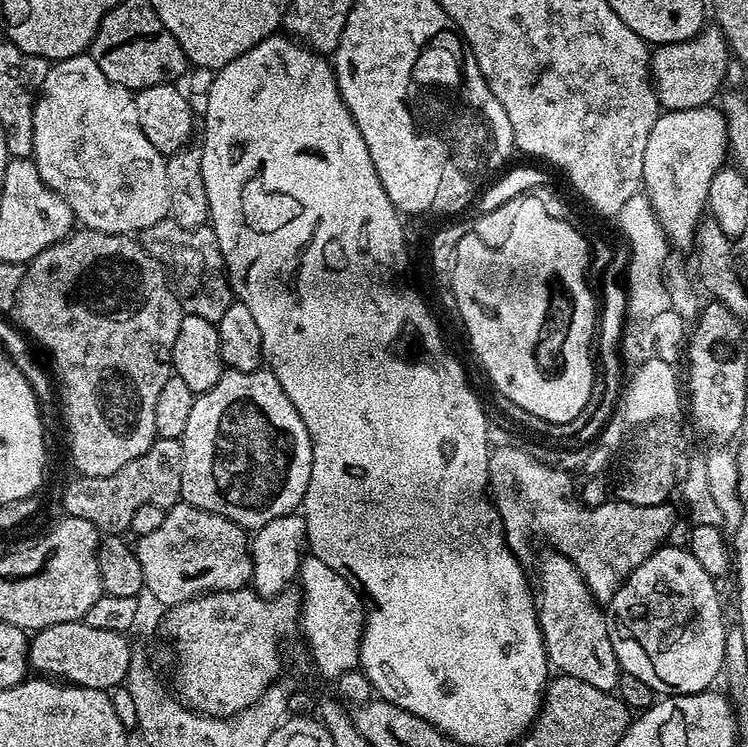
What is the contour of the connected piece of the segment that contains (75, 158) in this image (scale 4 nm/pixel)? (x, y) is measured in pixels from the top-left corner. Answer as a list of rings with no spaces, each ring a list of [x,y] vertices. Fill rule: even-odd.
[[[81,54],[79,56],[71,56],[65,60],[58,60],[49,67],[44,84],[40,87],[40,91],[36,97],[36,109],[34,110],[34,150],[32,151],[32,156],[38,166],[38,174],[42,174],[46,186],[54,189],[68,203],[73,217],[83,227],[92,228],[96,232],[139,234],[145,228],[154,226],[154,222],[162,222],[169,219],[172,207],[170,206],[170,185],[166,183],[165,153],[160,152],[154,146],[154,142],[150,142],[150,138],[146,138],[146,134],[142,134],[142,126],[138,126],[138,106],[136,105],[133,89],[123,88],[114,82],[110,82],[110,78],[106,78],[106,74],[102,74],[102,70],[98,70],[98,62],[94,62],[94,58],[90,54]]]

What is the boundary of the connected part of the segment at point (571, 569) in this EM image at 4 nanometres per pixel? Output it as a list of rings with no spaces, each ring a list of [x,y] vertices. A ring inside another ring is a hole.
[[[559,550],[547,551],[538,556],[538,615],[549,665],[557,673],[590,682],[590,686],[598,686],[603,692],[615,693],[622,669],[610,642],[605,609],[604,612],[600,609],[603,607],[592,596],[588,583],[572,559]]]

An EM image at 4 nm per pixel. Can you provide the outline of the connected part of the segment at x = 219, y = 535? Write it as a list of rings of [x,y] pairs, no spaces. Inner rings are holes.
[[[181,502],[167,509],[162,518],[162,526],[158,526],[158,530],[153,530],[151,534],[139,537],[135,541],[134,551],[142,566],[147,595],[152,595],[163,606],[180,604],[205,592],[229,592],[232,588],[243,588],[252,578],[252,553],[245,529],[192,504]]]

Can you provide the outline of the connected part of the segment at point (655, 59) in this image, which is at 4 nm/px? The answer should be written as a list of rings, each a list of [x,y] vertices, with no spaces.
[[[716,26],[705,27],[688,40],[659,45],[651,53],[650,71],[661,109],[672,112],[711,105],[725,87],[724,75],[728,72],[728,60],[730,61],[728,40]]]

